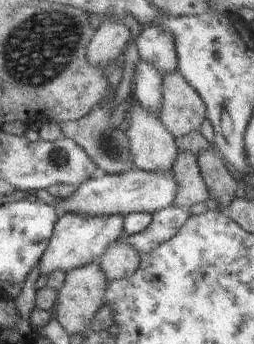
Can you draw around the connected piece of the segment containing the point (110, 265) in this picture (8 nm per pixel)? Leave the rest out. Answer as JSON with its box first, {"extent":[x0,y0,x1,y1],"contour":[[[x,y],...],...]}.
{"extent":[98,233,140,280],"contour":[[[126,233],[112,243],[100,257],[98,264],[108,280],[130,276],[138,267],[140,255],[125,242]]]}

